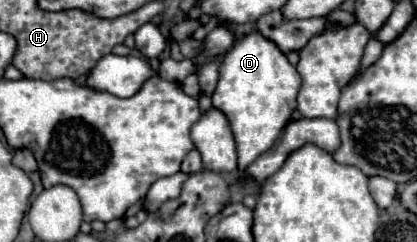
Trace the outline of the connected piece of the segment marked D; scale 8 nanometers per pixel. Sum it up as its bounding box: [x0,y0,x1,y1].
[212,33,300,171]

